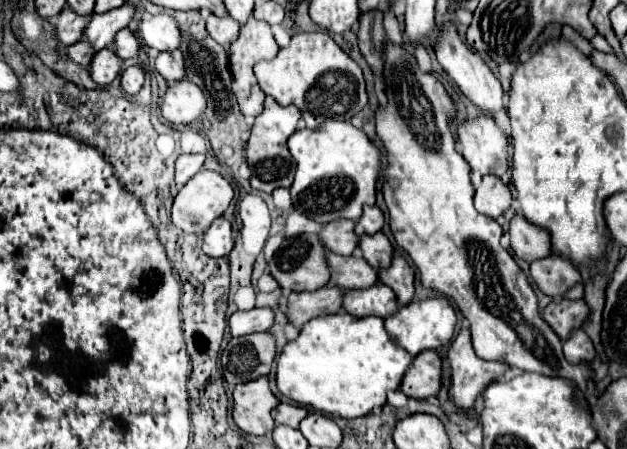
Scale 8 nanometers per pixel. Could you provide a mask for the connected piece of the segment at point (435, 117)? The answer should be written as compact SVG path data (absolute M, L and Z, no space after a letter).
M387 40L383 44L383 60L387 104L385 108L379 106L375 112L375 130L387 150L387 168L381 192L389 208L391 232L397 244L403 246L419 268L421 284L425 288L439 290L445 298L453 298L461 314L471 322L473 348L483 360L499 360L527 372L569 378L577 382L579 388L585 388L589 366L569 364L565 360L559 336L545 324L537 310L537 296L527 276L499 242L503 236L501 226L493 218L479 214L473 206L475 188L469 178L469 166L455 150L455 138L451 132L451 122L457 116L453 100L431 72L421 72L417 68L417 60L407 44L393 44Z

